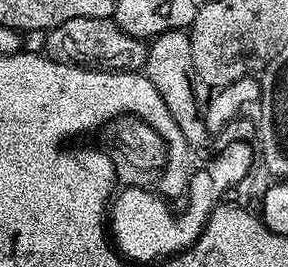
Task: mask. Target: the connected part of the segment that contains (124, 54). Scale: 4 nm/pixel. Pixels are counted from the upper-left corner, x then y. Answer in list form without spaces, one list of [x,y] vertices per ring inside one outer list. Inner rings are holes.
[[[111,17],[72,18],[49,29],[47,36],[44,52],[56,63],[103,71],[139,71],[143,69],[146,60],[147,43],[125,34]]]

